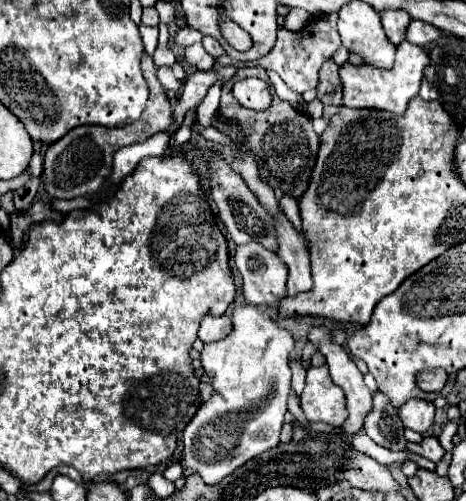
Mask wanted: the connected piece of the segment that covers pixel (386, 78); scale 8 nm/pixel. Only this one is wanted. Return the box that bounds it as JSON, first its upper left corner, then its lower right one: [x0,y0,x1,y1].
[339,40,429,114]

